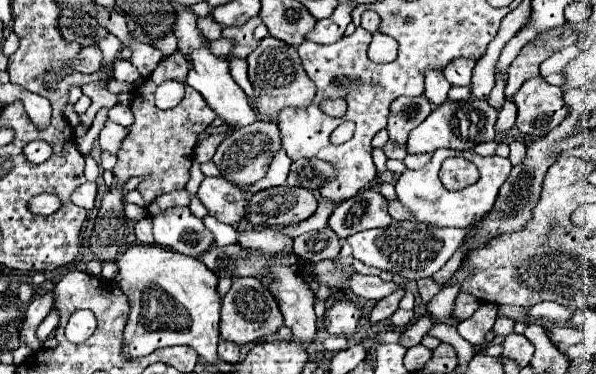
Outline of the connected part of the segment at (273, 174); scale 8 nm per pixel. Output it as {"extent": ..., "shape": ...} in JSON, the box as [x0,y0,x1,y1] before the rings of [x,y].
{"extent":[250,150,292,192],"shape":[[[280,150],[280,152],[274,156],[274,160],[272,160],[272,164],[270,164],[268,174],[264,176],[264,180],[260,180],[258,184],[254,184],[250,190],[254,192],[254,190],[264,190],[264,188],[270,188],[270,186],[286,184],[290,164],[292,164],[292,160],[286,156],[284,150]]]}

